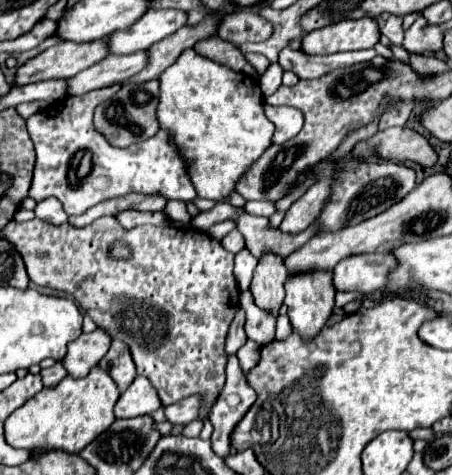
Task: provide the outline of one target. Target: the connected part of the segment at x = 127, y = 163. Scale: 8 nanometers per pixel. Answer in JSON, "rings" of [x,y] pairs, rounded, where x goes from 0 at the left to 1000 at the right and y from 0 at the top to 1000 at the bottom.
{"rings":[[[265,179],[195,192],[173,204],[142,204],[133,217],[58,251],[66,293],[80,309],[80,352],[62,415],[97,423],[124,415],[150,453],[177,453],[221,423],[270,415],[279,406],[354,411],[372,423],[420,423],[425,385],[412,339],[398,335],[389,305],[367,276],[350,276],[332,297],[310,297],[279,314],[248,309],[204,263],[208,225],[243,208]]]}

